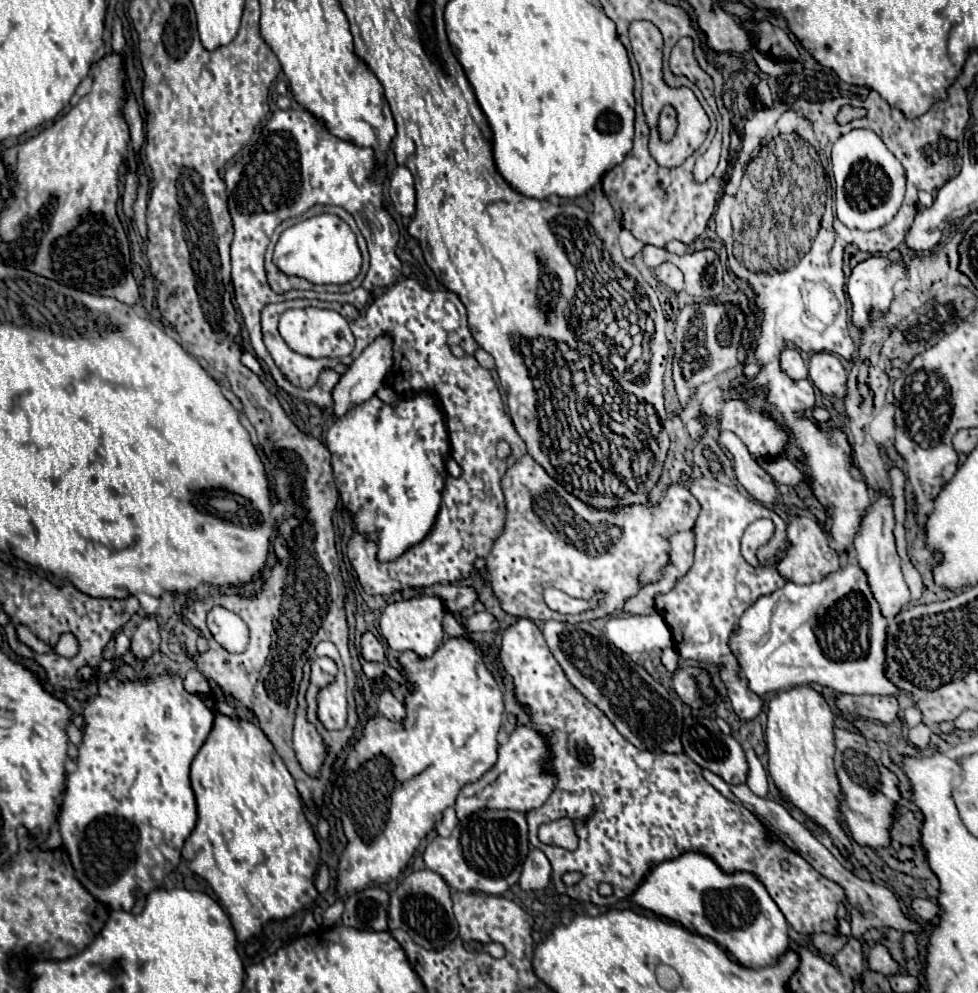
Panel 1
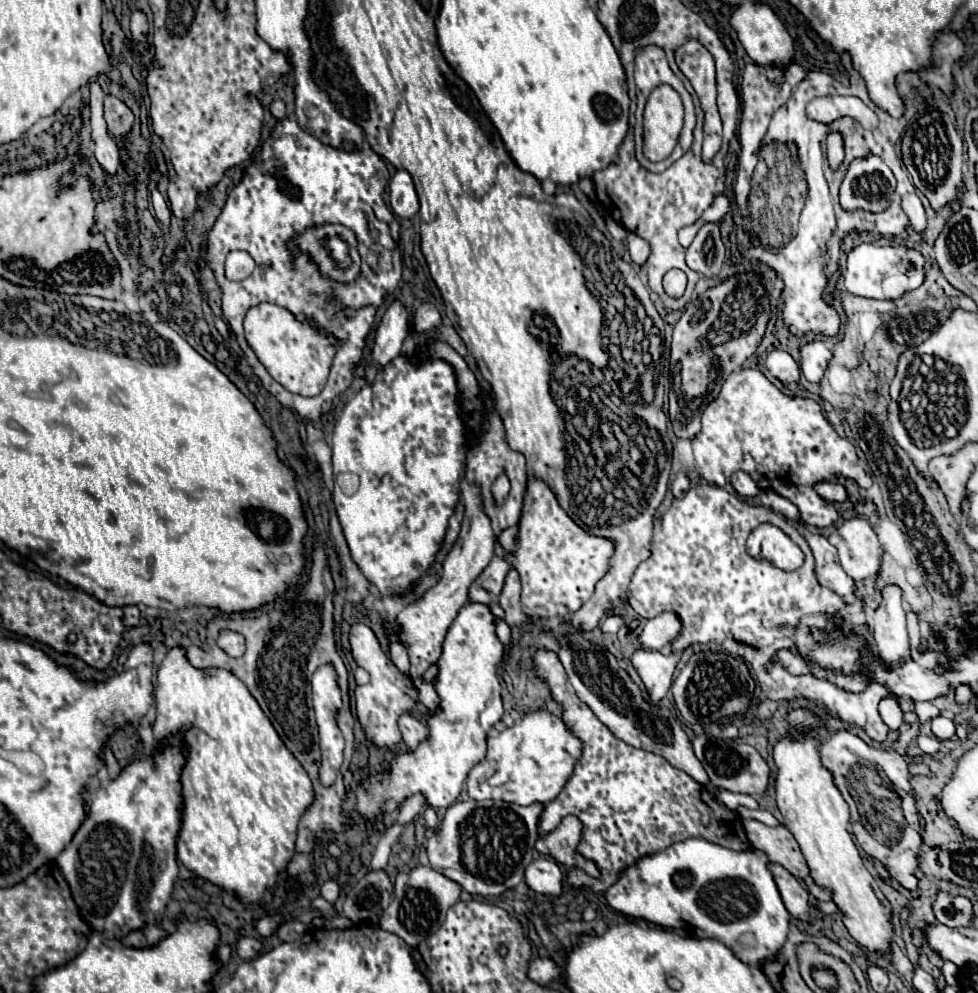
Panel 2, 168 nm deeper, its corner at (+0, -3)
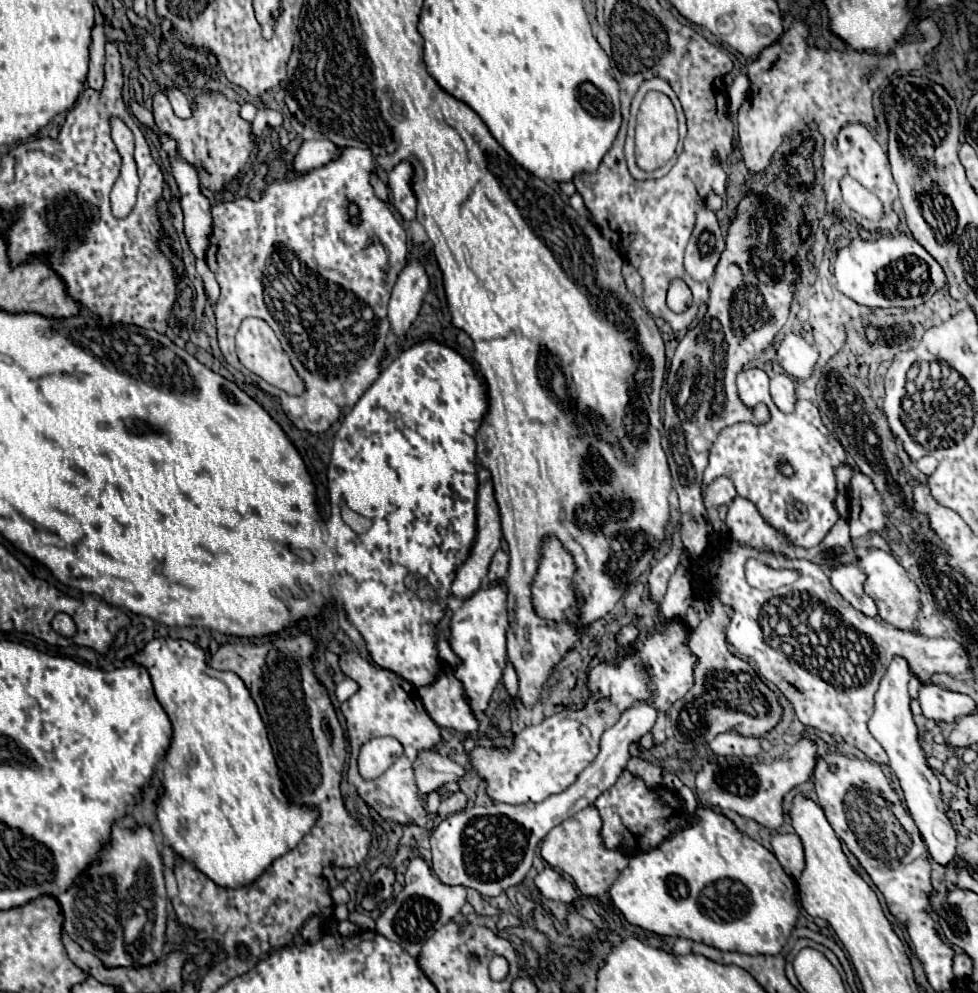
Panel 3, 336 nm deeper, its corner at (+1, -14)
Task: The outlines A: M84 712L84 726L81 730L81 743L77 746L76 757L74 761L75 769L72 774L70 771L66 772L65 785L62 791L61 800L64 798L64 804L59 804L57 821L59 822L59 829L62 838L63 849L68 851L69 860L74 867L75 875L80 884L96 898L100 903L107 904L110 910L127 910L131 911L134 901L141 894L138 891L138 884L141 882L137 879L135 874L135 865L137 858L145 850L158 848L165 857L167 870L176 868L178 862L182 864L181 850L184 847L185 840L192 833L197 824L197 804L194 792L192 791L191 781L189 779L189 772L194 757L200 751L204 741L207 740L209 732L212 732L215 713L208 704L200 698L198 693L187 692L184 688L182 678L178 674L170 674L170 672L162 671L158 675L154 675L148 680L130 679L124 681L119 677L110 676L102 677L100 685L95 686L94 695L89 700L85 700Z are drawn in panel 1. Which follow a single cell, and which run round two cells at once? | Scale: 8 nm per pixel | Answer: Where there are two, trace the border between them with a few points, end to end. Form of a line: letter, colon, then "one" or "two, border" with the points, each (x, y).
A: one

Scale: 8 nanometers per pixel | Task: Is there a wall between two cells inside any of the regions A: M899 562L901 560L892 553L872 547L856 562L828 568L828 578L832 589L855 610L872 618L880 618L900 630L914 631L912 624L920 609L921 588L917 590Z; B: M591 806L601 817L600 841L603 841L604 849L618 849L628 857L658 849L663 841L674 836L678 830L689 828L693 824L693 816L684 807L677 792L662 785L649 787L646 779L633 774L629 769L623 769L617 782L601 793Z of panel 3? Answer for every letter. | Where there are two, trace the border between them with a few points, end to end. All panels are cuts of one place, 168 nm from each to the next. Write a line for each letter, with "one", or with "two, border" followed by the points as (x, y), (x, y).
A: two, border (855, 562), (863, 572), (862, 588), (874, 602), (878, 617)
B: one

